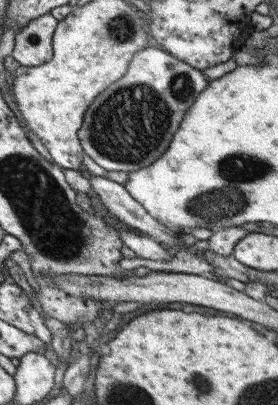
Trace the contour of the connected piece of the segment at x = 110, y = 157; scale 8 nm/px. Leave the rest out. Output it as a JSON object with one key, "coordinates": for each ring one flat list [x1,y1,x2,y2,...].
{"coordinates":[[149,46,129,62,125,78,109,86,86,110,80,131,85,154,108,172,133,172,147,168,169,148,181,118,207,88,201,70,176,55]]}

